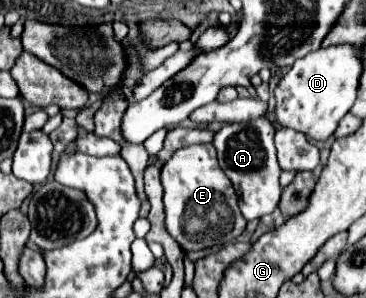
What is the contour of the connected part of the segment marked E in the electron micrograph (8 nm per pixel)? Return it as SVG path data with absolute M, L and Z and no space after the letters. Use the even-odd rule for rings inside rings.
M211 143L189 145L179 151L161 169L165 227L183 251L201 251L223 247L245 231L245 217L237 205L237 193L217 163L217 153Z

